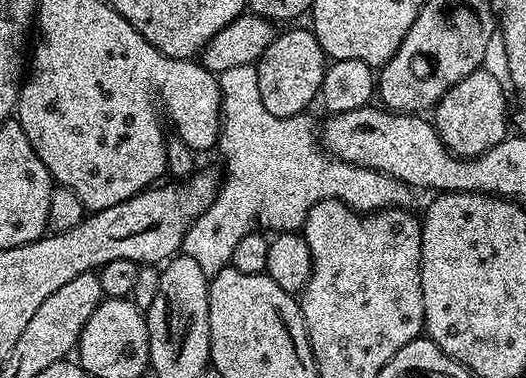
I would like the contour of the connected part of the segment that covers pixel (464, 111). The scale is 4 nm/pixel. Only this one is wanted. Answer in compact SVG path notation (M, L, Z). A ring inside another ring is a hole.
M477 69L472 71L472 75L460 79L460 83L449 89L432 110L434 128L455 157L478 157L484 151L496 147L496 143L500 143L508 136L506 93L488 69Z

